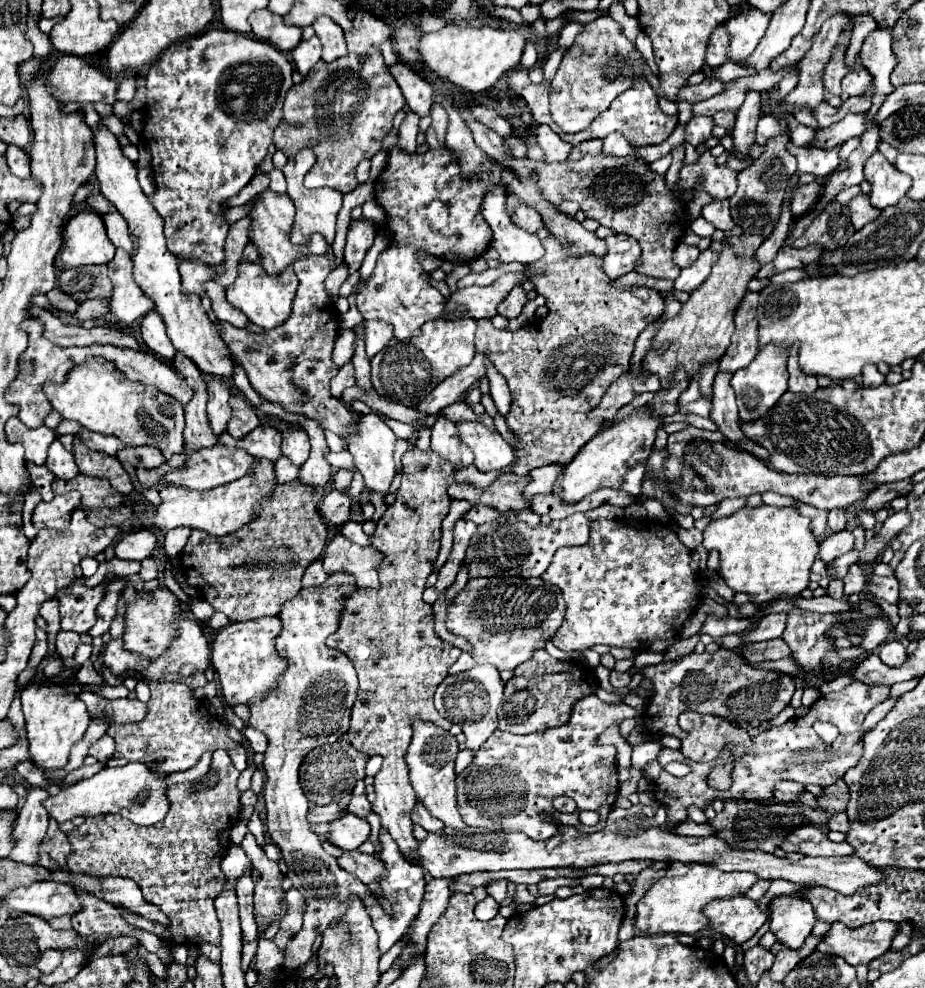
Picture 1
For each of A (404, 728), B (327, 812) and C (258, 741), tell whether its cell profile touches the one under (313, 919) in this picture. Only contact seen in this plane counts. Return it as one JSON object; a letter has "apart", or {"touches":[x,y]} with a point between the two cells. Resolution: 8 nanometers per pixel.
{"A":{"touches":[347,657]},"B":{"touches":[307,817]},"C":{"touches":[263,735]}}

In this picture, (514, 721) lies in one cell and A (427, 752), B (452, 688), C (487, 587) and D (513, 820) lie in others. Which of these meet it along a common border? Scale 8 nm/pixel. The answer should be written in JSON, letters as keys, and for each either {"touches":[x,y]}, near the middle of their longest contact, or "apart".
{"A":"apart","B":{"touches":[499,706]},"C":{"touches":[529,658]},"D":{"touches":[540,730]}}

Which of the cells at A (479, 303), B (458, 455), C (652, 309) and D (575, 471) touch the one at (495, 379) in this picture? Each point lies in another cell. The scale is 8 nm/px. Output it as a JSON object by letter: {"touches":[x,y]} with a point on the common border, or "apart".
{"A":"apart","B":"apart","C":{"touches":[506,382]},"D":"apart"}

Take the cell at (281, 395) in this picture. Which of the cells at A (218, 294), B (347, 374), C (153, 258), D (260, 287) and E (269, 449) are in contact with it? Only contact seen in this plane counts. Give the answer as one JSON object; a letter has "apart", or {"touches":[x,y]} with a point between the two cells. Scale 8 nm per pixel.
{"A":{"touches":[232,325]},"B":{"touches":[329,386]},"C":{"touches":[227,346]},"D":{"touches":[291,304]},"E":"apart"}

